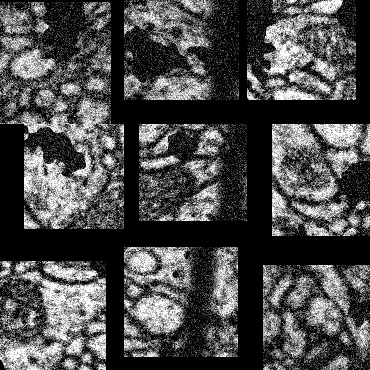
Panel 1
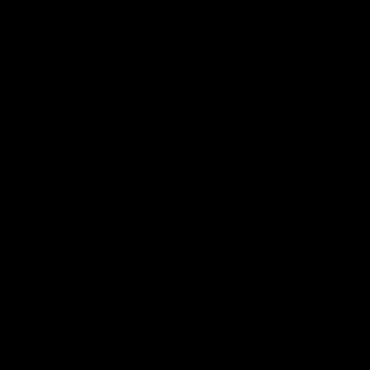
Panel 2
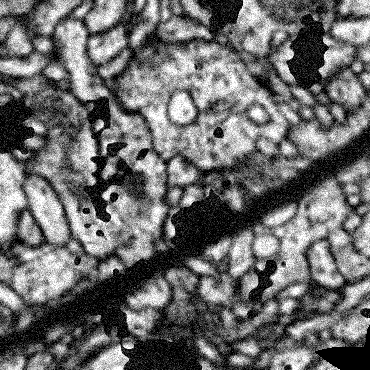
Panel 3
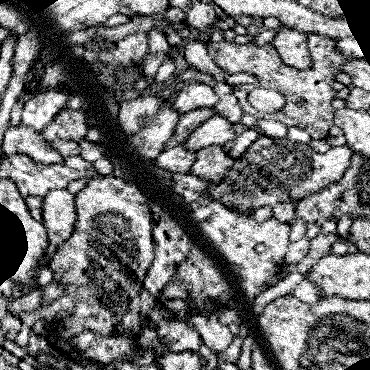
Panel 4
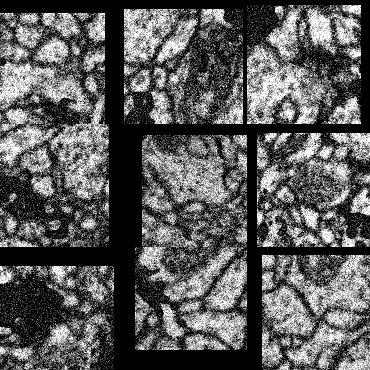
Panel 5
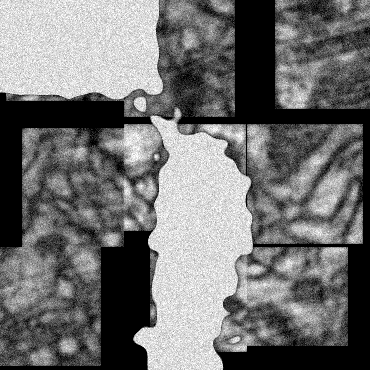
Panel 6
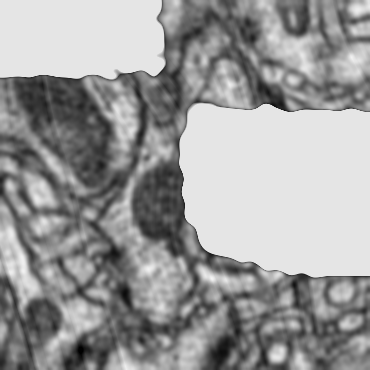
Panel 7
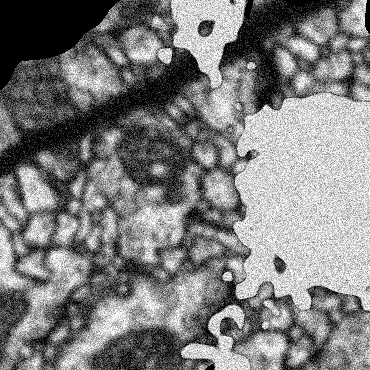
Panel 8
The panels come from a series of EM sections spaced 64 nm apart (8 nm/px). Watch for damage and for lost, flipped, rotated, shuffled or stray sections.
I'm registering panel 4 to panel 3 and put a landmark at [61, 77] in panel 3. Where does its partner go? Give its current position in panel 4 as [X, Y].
[123, 313]

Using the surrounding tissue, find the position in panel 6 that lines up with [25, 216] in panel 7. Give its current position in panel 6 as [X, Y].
[336, 228]

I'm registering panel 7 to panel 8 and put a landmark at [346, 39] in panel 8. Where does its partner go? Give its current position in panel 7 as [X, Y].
[348, 83]

